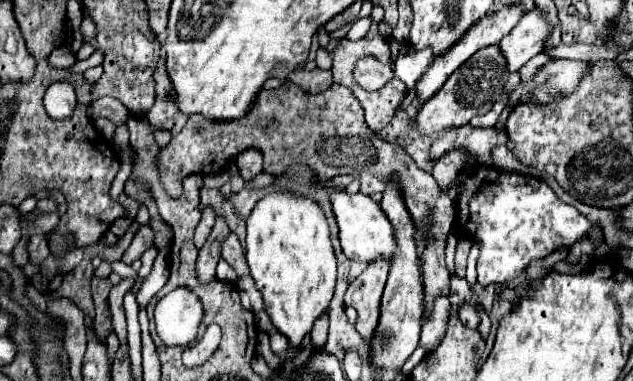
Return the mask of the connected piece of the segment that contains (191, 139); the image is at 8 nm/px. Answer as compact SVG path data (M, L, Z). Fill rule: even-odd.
M287 83L287 85L281 85L279 89L261 91L261 101L255 101L251 105L251 109L239 119L213 121L213 119L205 119L205 115L201 115L201 113L189 115L187 125L181 129L181 133L175 135L171 139L171 143L159 151L157 169L159 169L163 189L173 199L179 198L182 194L183 177L187 177L191 173L199 173L199 175L221 173L223 167L229 161L233 161L245 149L259 149L263 153L263 159L265 159L263 167L265 167L267 173L283 173L287 165L297 161L297 163L307 163L315 171L317 179L321 179L321 181L327 181L327 179L337 177L337 175L361 175L361 173L371 173L371 175L375 175L383 181L387 181L389 177L399 177L403 197L405 197L405 205L409 207L409 213L411 213L411 217L417 225L421 225L421 221L425 219L425 213L427 213L429 205L433 205L433 235L435 237L433 237L433 241L425 241L425 253L423 253L425 315L431 313L431 305L433 305L433 299L437 295L447 295L449 293L449 271L445 267L445 239L447 239L447 233L449 233L451 223L455 219L455 203L449 199L447 193L441 193L433 175L421 171L415 165L415 161L405 153L403 147L381 141L379 135L365 125L365 115L361 113L361 103L353 97L353 93L347 87L333 85L331 89L327 89L319 95L309 95L303 89L299 89L297 85Z

